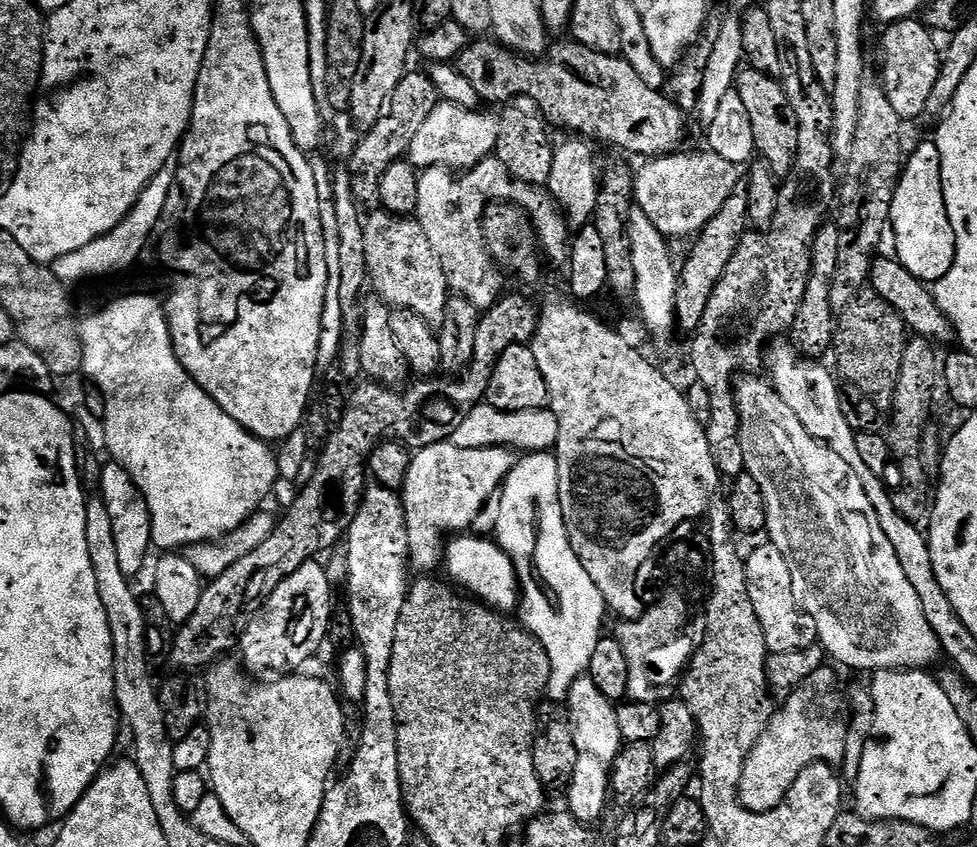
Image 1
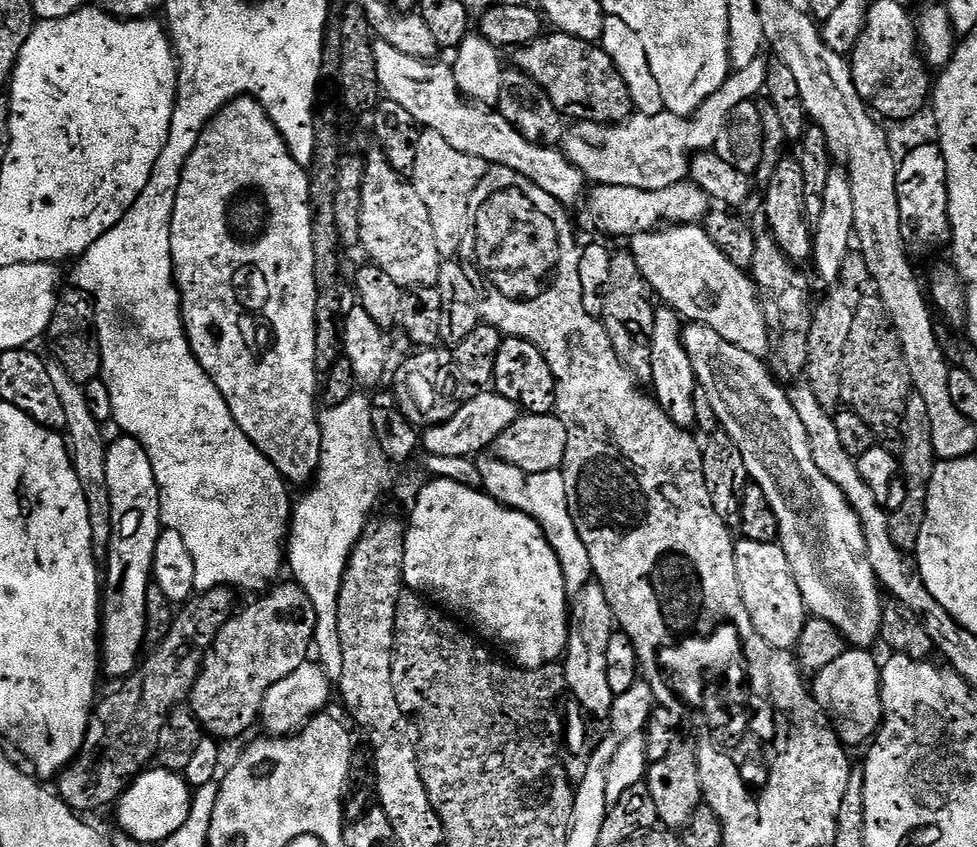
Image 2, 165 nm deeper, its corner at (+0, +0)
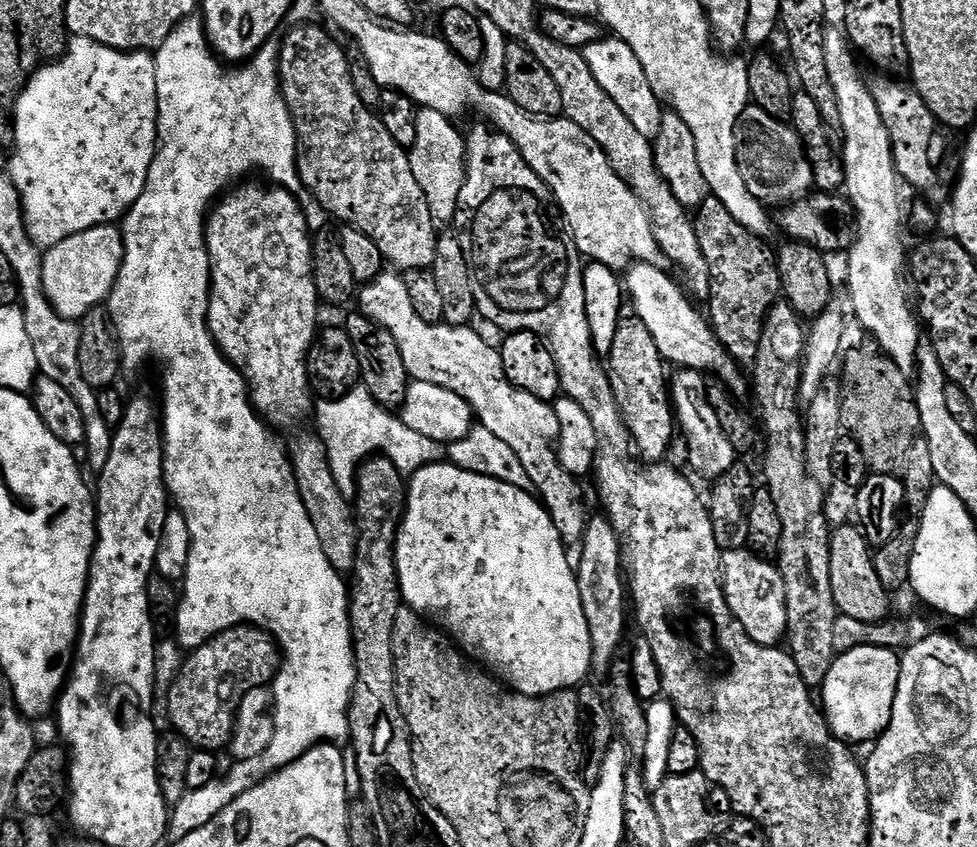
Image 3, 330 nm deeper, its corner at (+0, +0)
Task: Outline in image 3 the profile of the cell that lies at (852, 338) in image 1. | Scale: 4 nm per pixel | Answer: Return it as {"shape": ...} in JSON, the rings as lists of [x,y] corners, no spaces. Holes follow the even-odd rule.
{"shape":[[[875,342],[860,344],[846,356],[847,352],[842,360],[844,376],[840,386],[843,431],[858,442],[873,473],[891,473],[895,469],[892,467],[903,461],[912,443],[921,435],[913,385]]]}

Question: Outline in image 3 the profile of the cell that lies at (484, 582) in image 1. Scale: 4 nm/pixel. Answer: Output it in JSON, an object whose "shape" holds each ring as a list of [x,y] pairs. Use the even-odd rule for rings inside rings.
{"shape":[[[451,462],[428,464],[410,476],[410,483],[406,488],[406,503],[394,547],[396,573],[400,579],[403,603],[419,612],[425,620],[443,629],[469,660],[483,666],[513,692],[521,692],[523,696],[549,696],[555,692],[575,689],[589,679],[592,666],[590,626],[586,626],[586,613],[582,611],[582,598],[578,594],[574,564],[573,561],[568,561],[569,549],[561,540],[556,523],[531,491],[510,486],[489,476],[467,472]]]}

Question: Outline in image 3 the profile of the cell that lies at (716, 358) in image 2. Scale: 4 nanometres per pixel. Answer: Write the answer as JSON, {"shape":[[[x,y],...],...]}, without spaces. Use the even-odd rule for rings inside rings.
{"shape":[[[636,262],[626,272],[626,292],[630,297],[631,307],[635,308],[636,316],[646,324],[646,330],[650,330],[654,346],[658,346],[661,357],[669,365],[672,363],[680,368],[694,368],[705,374],[713,372],[729,384],[729,389],[738,387],[741,369],[737,362],[720,344],[711,323],[703,315],[700,317],[696,313],[697,305],[690,299],[689,293],[677,281],[676,285],[664,270],[655,264]]]}

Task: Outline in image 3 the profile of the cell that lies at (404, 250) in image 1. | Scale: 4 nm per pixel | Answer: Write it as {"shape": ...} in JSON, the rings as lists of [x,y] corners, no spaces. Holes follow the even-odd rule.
{"shape":[[[300,22],[292,27],[296,28],[290,29],[285,34],[284,41],[279,41],[278,44],[278,73],[280,75],[280,93],[290,110],[292,121],[294,122],[294,130],[296,131],[296,169],[305,189],[309,193],[312,191],[313,198],[326,211],[333,212],[341,220],[339,222],[341,225],[362,230],[362,234],[366,234],[366,238],[373,240],[374,246],[378,246],[378,250],[382,250],[385,261],[393,269],[403,270],[404,272],[431,269],[434,262],[438,226],[430,218],[430,206],[426,206],[422,186],[418,186],[418,182],[414,182],[414,170],[410,170],[408,152],[402,146],[398,146],[398,142],[394,142],[394,138],[390,138],[390,134],[386,134],[386,126],[382,126],[379,115],[374,114],[373,109],[366,107],[362,102],[362,98],[358,98],[358,94],[354,90],[354,82],[350,78],[348,53],[345,45],[340,45],[326,29],[319,28],[316,22]]]}

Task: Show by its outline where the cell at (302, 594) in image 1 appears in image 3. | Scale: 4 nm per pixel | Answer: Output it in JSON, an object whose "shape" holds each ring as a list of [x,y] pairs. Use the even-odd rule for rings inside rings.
{"shape":[[[237,626],[206,641],[180,668],[168,692],[168,716],[177,733],[193,749],[227,749],[242,698],[250,690],[271,685],[280,671],[282,649],[263,628]]]}

